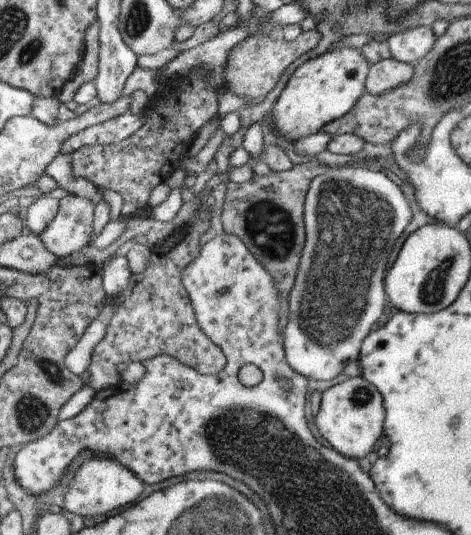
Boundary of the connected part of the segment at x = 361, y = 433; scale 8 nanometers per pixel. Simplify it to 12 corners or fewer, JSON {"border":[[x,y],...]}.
{"border":[[363,375],[329,387],[314,422],[343,456],[381,436],[382,395]]}

